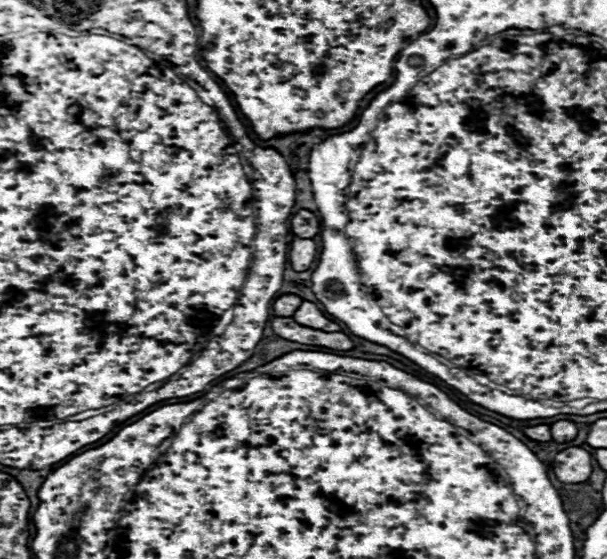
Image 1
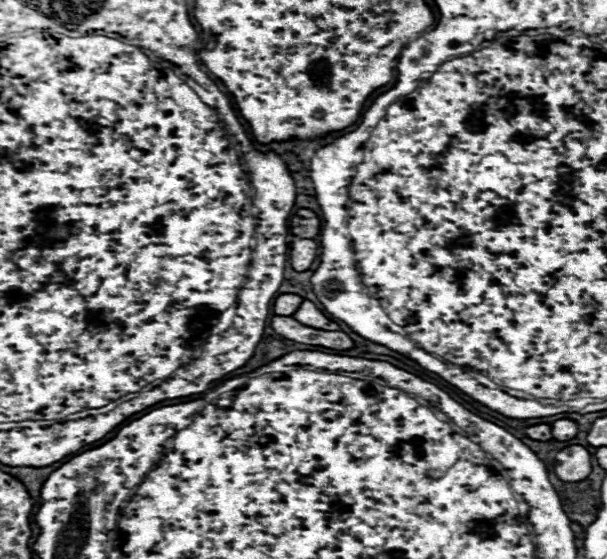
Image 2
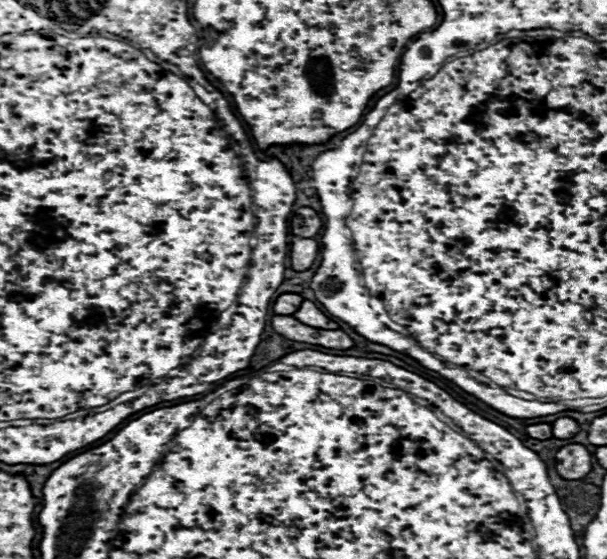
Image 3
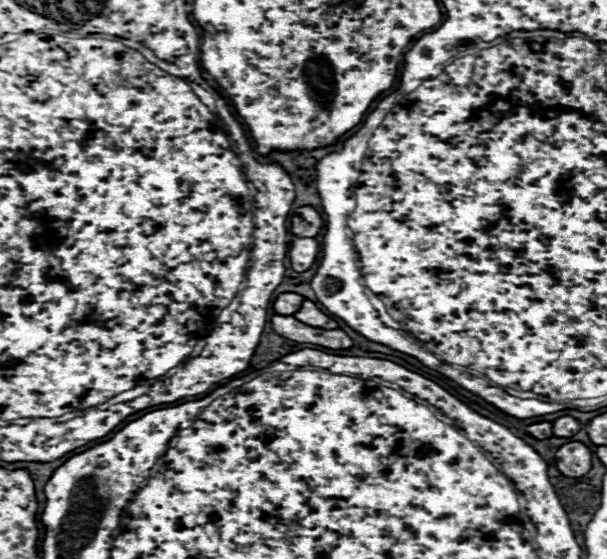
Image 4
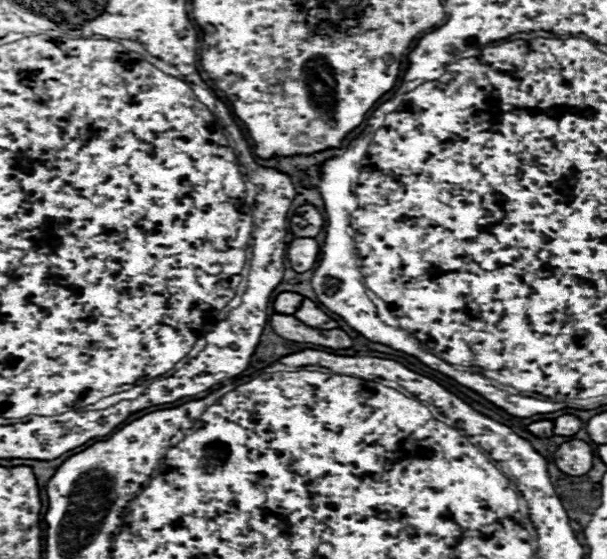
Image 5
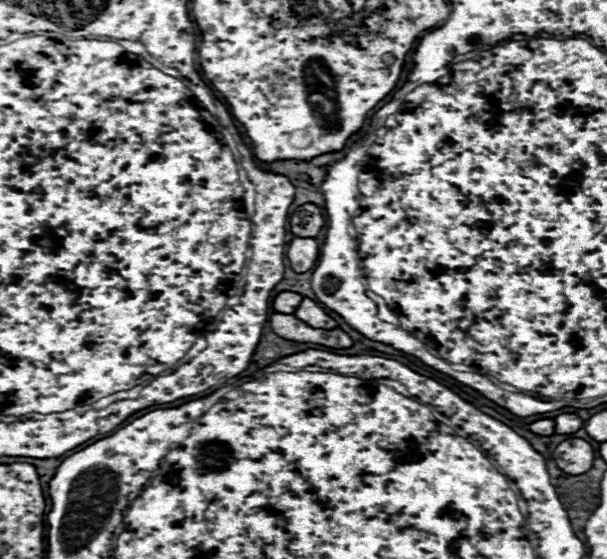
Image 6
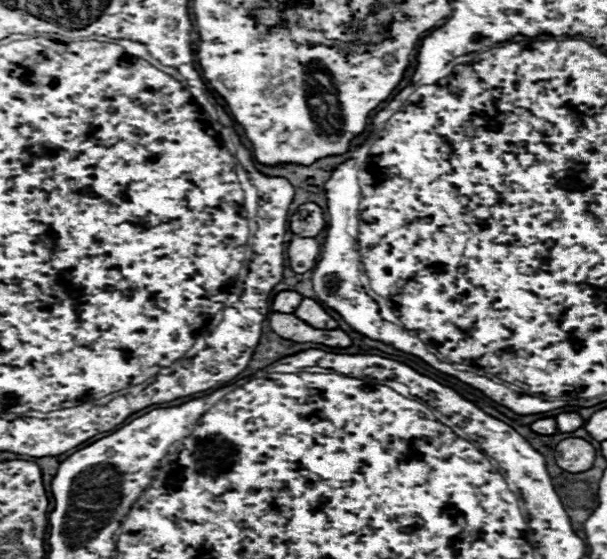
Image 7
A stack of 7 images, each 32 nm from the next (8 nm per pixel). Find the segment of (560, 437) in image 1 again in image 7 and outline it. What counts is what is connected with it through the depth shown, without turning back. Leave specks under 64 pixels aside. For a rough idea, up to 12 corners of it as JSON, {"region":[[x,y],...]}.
{"region":[[578,412],[556,416],[558,432],[574,432],[584,426]]}

